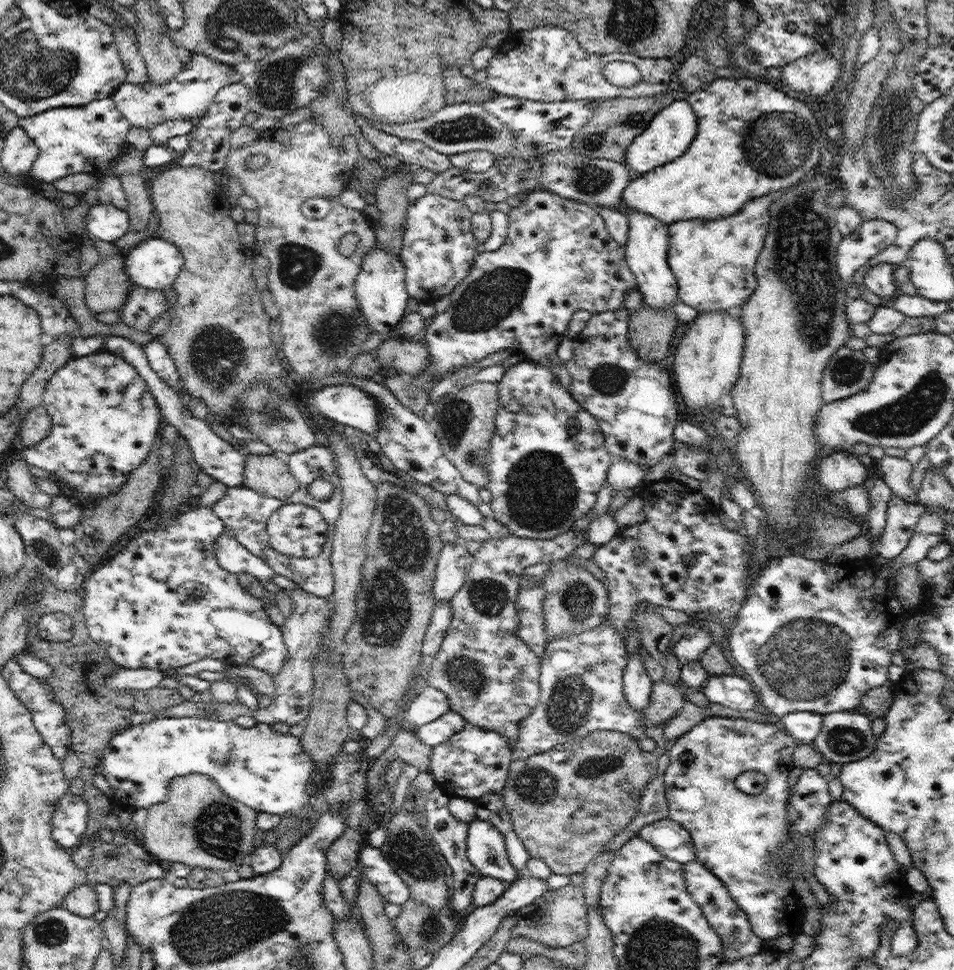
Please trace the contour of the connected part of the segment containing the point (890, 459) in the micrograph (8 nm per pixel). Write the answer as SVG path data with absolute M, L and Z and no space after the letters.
M890 455L880 459L880 472L892 492L909 503L919 501L916 489L911 486L910 476L914 468L908 460Z

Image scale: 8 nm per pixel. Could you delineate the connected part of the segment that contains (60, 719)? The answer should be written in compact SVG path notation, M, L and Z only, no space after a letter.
M25 647L22 652L14 654L10 660L6 660L6 664L2 668L2 676L6 679L8 687L14 691L16 698L28 707L34 726L36 726L36 730L42 736L42 740L52 748L56 758L64 759L71 743L70 726L66 724L66 710L64 710L64 706L60 702L56 701L54 692L46 686L44 679L36 678L23 671L19 663L20 654L22 653L33 657L36 656L34 652L30 652L30 648Z

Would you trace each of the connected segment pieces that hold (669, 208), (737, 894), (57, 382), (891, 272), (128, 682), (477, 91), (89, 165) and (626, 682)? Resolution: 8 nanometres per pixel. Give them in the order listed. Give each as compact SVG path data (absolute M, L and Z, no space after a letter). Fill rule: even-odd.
M716 77L705 89L692 92L688 103L697 116L694 141L682 156L630 180L623 192L625 206L648 213L667 225L690 219L718 219L740 211L750 198L760 198L768 192L781 194L817 169L825 126L816 121L814 111L801 97L796 98L772 82L762 78Z
M746 717L705 718L692 727L686 734L674 741L670 750L670 765L663 775L665 798L669 805L669 819L682 825L694 842L696 860L714 873L728 889L736 905L745 913L747 920L762 941L770 940L783 934L792 938L800 934L805 906L800 901L793 882L782 876L782 862L777 857L779 846L787 840L787 802L791 790L788 775L793 769L792 752L796 741L784 728L772 722L758 722ZM690 752L692 762L680 760L680 754ZM754 770L766 776L766 788L758 796L740 792L735 781L742 773Z
M102 349L84 357L74 356L50 377L42 398L42 405L52 417L52 429L48 437L39 444L22 449L23 459L32 466L62 477L62 482L72 490L77 490L82 498L93 496L94 503L118 491L126 477L148 457L152 445L159 438L162 412L149 391L147 382L130 362L114 352Z
M880 262L868 267L868 271L864 274L864 285L886 303L901 293L894 282L896 267L892 263Z
M120 667L120 670L114 676L110 676L106 680L106 685L110 689L150 690L150 688L156 688L164 677L164 671L160 669Z
M446 65L444 67L444 82L447 105L463 102L480 104L489 100L494 94L486 84L476 84L474 79L463 75L457 66Z
M112 98L82 106L51 108L21 118L20 125L39 148L29 175L42 182L54 184L59 178L77 172L101 174L106 168L114 166L119 157L129 150L125 140L130 124Z
M640 651L629 653L628 665L624 669L623 691L630 706L642 714L644 714L648 703L650 703L652 685L650 675L648 675L644 663L642 663Z

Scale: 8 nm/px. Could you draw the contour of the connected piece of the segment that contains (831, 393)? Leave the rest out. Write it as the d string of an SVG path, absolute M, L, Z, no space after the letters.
M842 345L824 370L822 398L829 403L864 390L874 379L875 368L864 350L852 350Z

